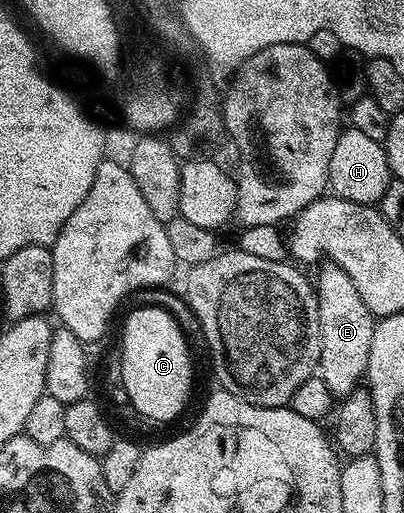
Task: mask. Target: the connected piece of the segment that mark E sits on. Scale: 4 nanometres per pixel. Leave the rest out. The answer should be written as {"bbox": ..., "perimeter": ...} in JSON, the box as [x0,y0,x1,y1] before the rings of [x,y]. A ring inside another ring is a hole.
{"bbox":[314,264,377,400],"perimeter":[[[331,264],[319,267],[320,275],[314,278],[318,300],[318,324],[320,325],[320,364],[318,376],[326,380],[333,399],[344,400],[361,385],[368,373],[370,340],[374,340],[377,319],[366,308],[366,300],[358,296],[354,280]],[[321,269],[321,270],[320,270]]]}

